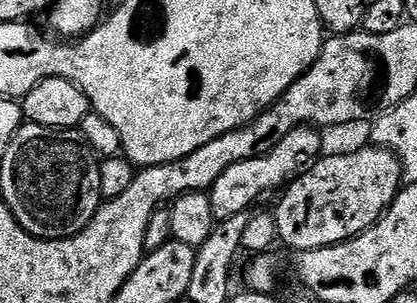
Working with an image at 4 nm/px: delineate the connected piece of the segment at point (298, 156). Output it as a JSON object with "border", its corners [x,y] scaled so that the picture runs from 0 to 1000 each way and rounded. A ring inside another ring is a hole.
{"border":[[[746,416],[717,419],[686,439],[686,452],[676,452],[676,465],[667,465],[667,479],[657,479],[657,492],[647,492],[647,505],[638,505],[628,518],[592,525],[571,545],[552,545],[552,558],[542,558],[542,571],[532,571],[532,584],[523,584],[523,597],[513,597],[499,644],[520,729],[564,716],[583,696],[602,700],[614,657],[647,640],[650,630],[669,634],[674,620],[712,587],[731,554],[770,521],[767,446],[770,436]]]}

